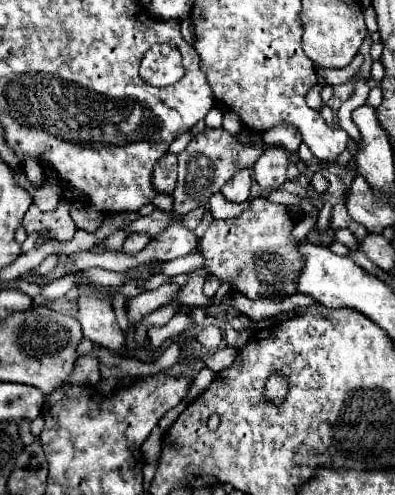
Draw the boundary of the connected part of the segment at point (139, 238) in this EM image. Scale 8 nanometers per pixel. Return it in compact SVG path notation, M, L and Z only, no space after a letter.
M131 233L131 235L127 237L127 241L123 243L123 247L121 247L119 253L135 255L135 253L139 253L139 251L149 243L149 241L151 241L151 237L145 235L145 233Z

